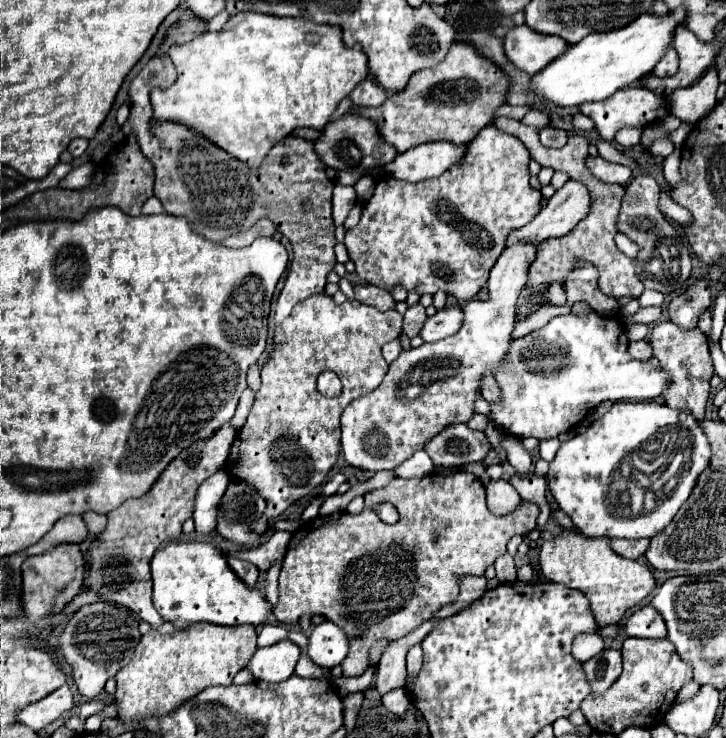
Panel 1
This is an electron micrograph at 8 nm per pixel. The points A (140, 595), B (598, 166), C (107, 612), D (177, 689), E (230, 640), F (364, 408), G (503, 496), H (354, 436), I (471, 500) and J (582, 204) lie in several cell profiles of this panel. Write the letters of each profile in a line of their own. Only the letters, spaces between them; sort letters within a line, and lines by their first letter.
A
B
C
D E
F H
G
I
J

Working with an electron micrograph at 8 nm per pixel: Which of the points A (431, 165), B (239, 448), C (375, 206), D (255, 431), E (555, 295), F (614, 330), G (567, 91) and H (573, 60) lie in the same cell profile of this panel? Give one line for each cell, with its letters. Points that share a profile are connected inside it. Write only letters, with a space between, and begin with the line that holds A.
A
B D
C
E
F
G H

